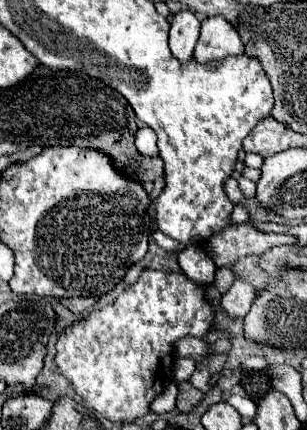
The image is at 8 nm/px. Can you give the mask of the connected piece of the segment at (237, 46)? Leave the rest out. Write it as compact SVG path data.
M205 17L201 21L201 35L195 45L195 59L209 63L213 59L225 59L227 55L241 55L245 45L241 35L223 17Z

